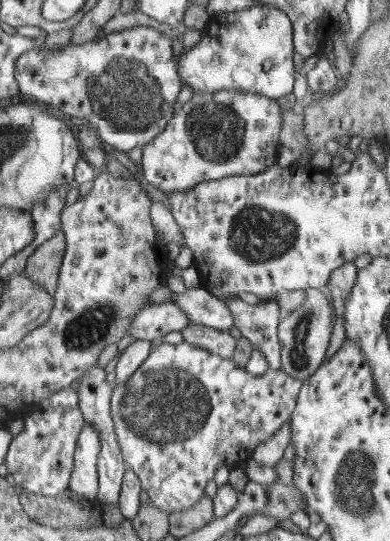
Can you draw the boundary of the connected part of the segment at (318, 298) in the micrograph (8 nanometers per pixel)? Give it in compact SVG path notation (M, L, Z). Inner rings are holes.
M307 288L306 298L295 310L284 314L278 327L282 347L283 370L302 381L311 378L327 357L334 332L333 306L327 297L327 290Z

